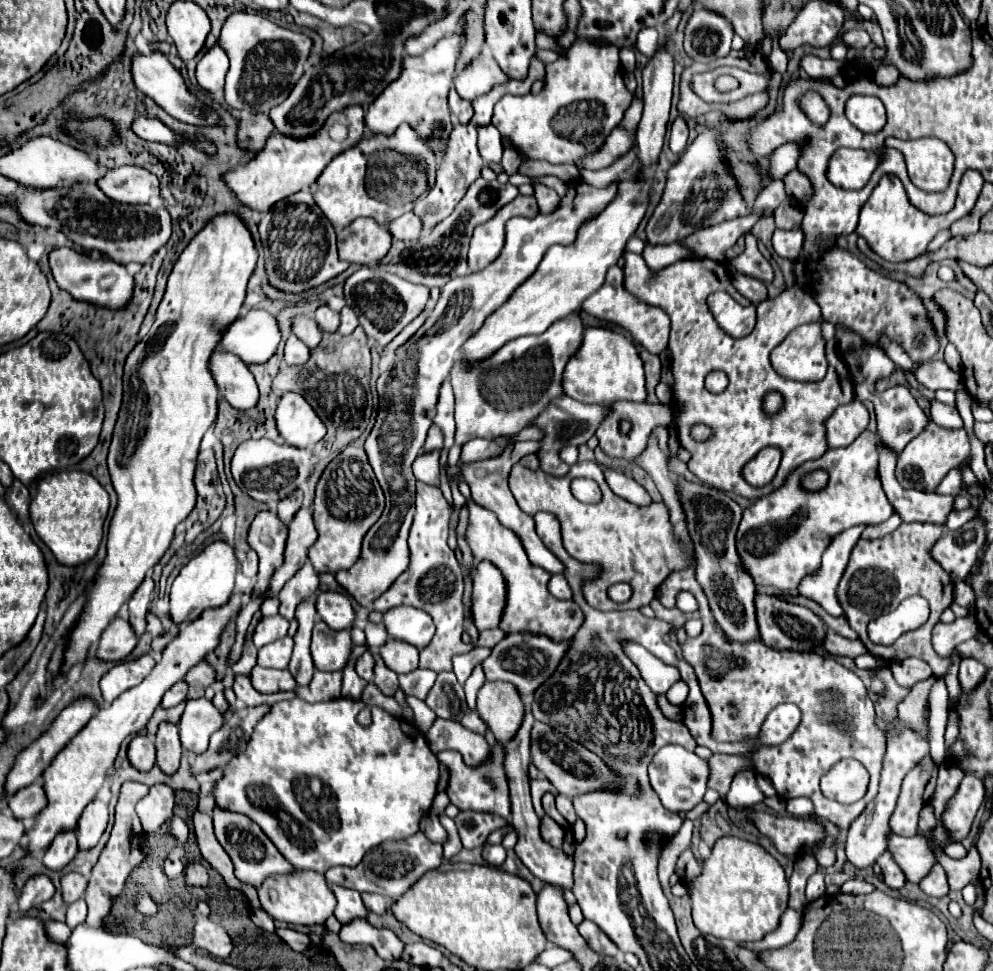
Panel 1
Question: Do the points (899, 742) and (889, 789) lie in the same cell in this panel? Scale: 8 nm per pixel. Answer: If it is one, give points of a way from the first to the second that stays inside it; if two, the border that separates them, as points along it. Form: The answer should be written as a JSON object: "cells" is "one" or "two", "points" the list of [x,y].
{"cells":"one","points":[[895,765]]}

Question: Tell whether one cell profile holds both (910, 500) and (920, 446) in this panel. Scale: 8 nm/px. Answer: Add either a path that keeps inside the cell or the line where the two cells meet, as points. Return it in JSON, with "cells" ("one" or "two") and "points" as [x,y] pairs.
{"cells":"two","points":[[899,453],[899,458],[895,469],[895,475],[898,479],[898,482],[904,488],[907,489],[914,489],[922,492],[935,492]]}

